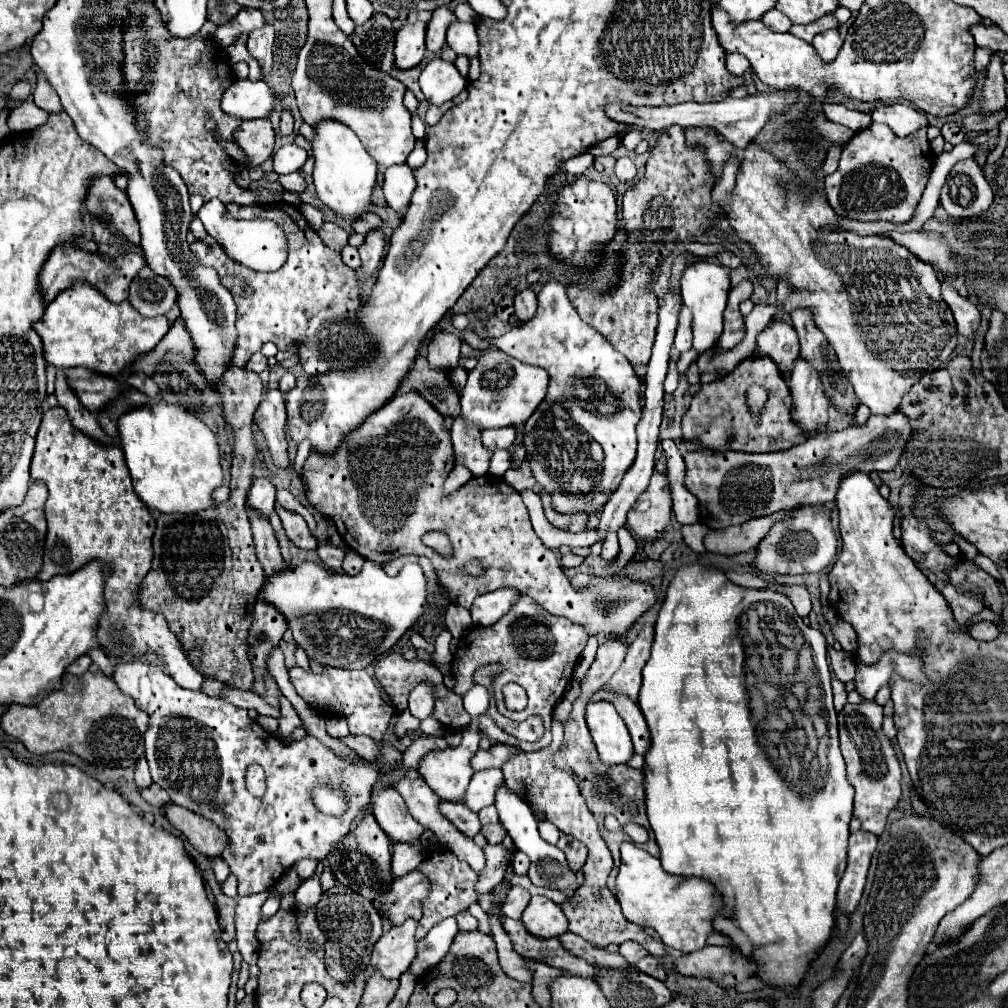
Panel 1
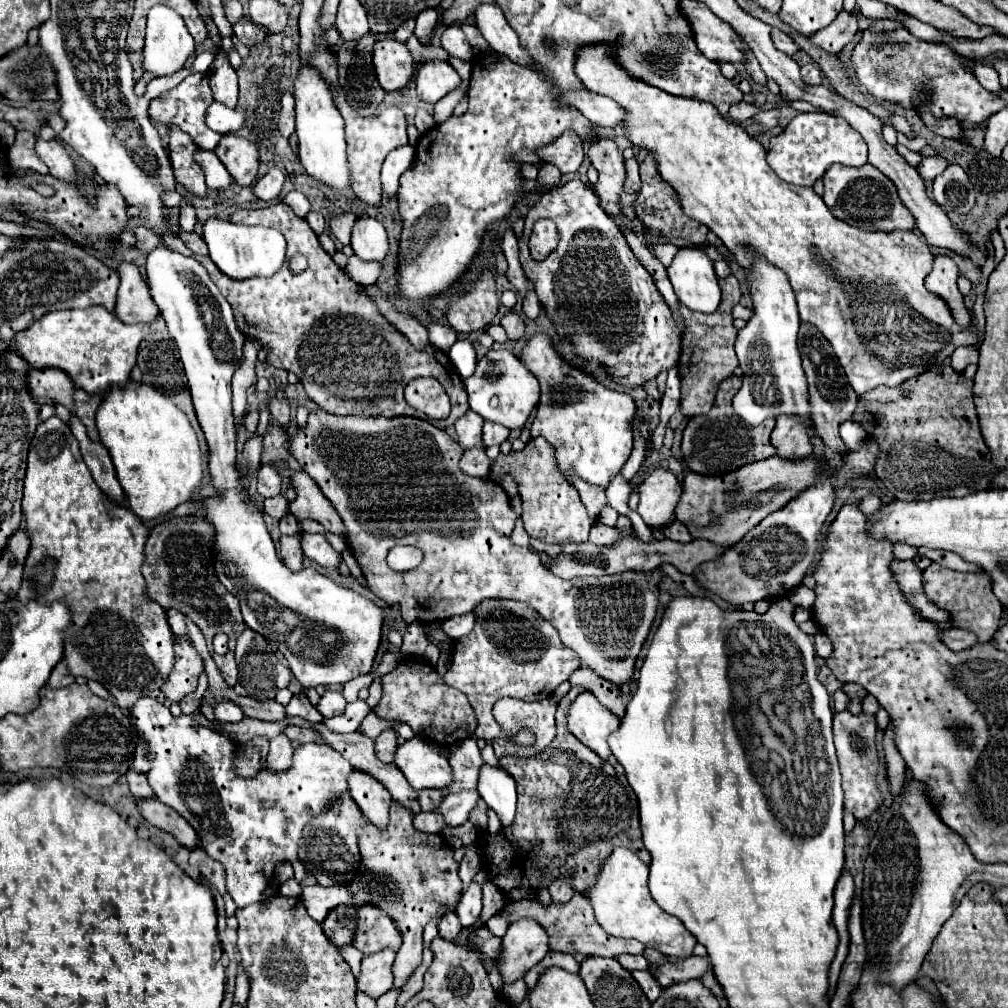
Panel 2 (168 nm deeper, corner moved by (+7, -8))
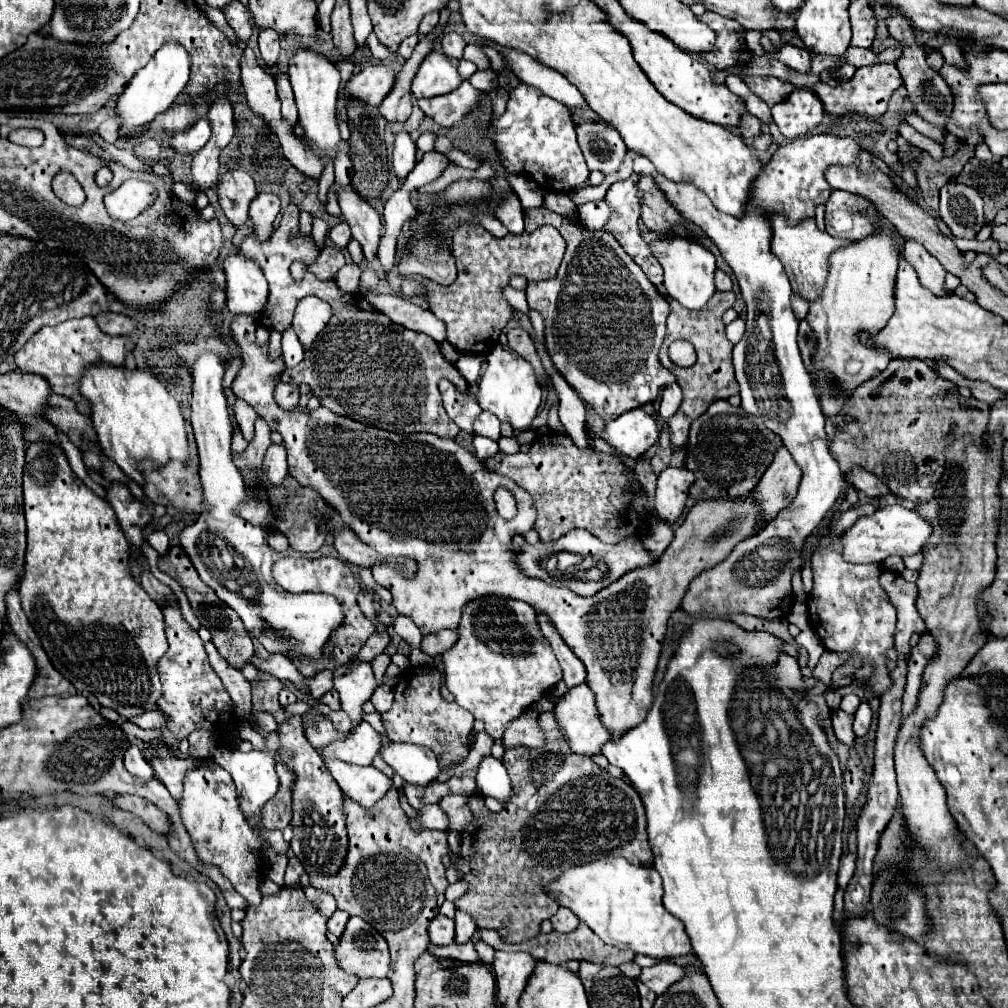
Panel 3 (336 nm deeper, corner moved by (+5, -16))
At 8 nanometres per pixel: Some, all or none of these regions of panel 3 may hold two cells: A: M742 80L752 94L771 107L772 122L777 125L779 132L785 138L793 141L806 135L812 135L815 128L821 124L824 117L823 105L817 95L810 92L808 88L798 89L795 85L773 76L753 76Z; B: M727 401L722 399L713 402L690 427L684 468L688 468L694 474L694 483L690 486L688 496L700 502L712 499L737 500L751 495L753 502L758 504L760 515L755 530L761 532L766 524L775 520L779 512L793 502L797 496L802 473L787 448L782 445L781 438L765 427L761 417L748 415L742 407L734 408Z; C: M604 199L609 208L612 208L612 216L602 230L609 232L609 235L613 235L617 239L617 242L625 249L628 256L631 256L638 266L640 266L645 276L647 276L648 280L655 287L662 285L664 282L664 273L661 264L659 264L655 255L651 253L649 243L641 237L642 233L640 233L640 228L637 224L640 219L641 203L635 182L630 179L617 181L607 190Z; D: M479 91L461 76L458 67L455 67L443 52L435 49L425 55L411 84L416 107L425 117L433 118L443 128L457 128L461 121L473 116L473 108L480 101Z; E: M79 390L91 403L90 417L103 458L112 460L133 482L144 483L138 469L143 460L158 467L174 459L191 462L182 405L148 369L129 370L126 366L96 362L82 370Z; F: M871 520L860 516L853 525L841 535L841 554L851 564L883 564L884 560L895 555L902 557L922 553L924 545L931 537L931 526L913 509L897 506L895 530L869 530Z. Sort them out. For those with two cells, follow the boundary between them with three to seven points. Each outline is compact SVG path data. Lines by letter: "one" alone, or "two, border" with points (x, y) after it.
A: two, border (798, 89), (795, 89), (784, 100), (775, 103), (772, 107)
B: two, border (781, 444), (774, 453), (768, 468), (762, 474), (750, 494)
C: one
D: two, border (466, 81), (462, 81), (451, 91), (442, 95), (416, 99)
E: one
F: one

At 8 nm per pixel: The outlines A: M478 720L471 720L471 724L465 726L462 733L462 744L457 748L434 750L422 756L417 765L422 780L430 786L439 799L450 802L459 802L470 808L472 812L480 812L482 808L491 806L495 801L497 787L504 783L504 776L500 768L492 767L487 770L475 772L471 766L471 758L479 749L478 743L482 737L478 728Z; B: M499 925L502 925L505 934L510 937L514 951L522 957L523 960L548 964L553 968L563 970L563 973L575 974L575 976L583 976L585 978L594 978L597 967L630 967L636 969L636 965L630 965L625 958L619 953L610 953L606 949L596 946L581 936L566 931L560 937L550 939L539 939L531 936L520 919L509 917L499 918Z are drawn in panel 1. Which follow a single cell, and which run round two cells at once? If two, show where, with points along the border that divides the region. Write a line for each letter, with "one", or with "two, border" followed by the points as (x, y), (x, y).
A: two, border (475, 772), (466, 785), (461, 801)
B: two, border (559, 937), (559, 943), (565, 949), (596, 967)

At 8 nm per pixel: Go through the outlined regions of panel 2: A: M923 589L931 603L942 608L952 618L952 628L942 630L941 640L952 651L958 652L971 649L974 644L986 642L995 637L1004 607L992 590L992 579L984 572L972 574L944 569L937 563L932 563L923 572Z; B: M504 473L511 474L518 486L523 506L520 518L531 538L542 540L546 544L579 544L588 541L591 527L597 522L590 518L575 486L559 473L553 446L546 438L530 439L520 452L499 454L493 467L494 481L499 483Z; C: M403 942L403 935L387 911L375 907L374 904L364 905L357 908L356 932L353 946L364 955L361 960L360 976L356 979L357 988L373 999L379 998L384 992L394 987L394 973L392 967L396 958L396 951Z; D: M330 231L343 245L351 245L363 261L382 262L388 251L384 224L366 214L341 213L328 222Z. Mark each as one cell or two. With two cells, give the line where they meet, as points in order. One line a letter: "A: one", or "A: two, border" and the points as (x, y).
A: two, border (953, 627), (972, 631), (979, 642)
B: one
C: two, border (395, 951), (390, 947), (385, 947), (382, 950), (364, 955)
D: two, border (358, 214), (351, 230), (350, 244)

